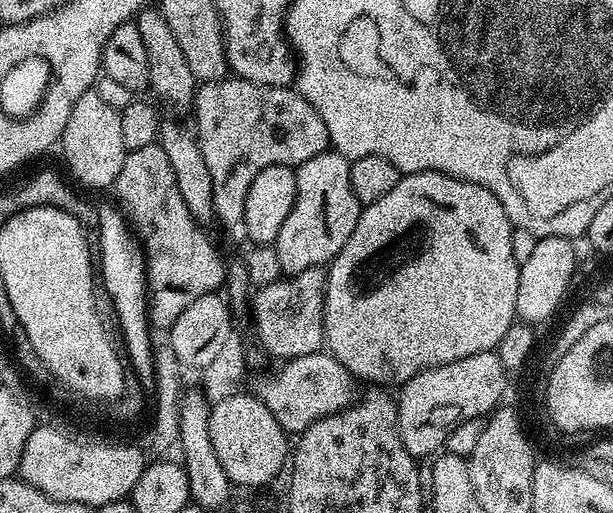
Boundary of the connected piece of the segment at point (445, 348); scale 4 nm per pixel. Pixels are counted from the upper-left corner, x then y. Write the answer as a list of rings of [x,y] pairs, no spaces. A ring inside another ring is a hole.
[[[423,170],[420,174],[403,174],[397,188],[392,188],[381,200],[373,200],[373,204],[362,207],[357,220],[357,228],[353,228],[353,236],[341,248],[341,252],[329,264],[327,270],[327,303],[323,313],[323,337],[326,349],[356,379],[363,378],[367,384],[391,385],[408,382],[417,372],[428,370],[441,364],[449,364],[453,360],[461,360],[465,356],[473,356],[477,352],[495,350],[501,336],[509,332],[509,328],[517,321],[517,284],[519,283],[518,262],[513,256],[511,247],[511,231],[513,227],[501,200],[493,196],[485,188],[477,184],[469,184],[465,180],[450,178],[432,170]]]

